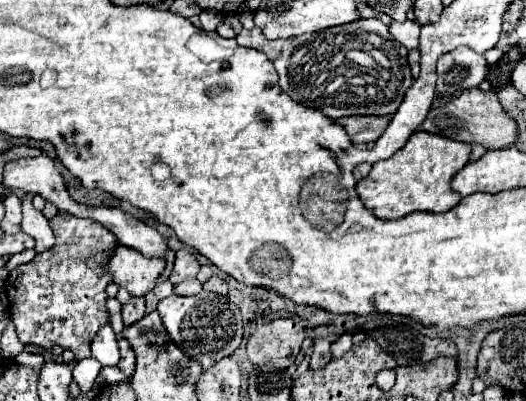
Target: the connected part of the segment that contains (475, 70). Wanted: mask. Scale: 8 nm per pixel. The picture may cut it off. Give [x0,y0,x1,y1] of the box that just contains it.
[436,46,488,94]

